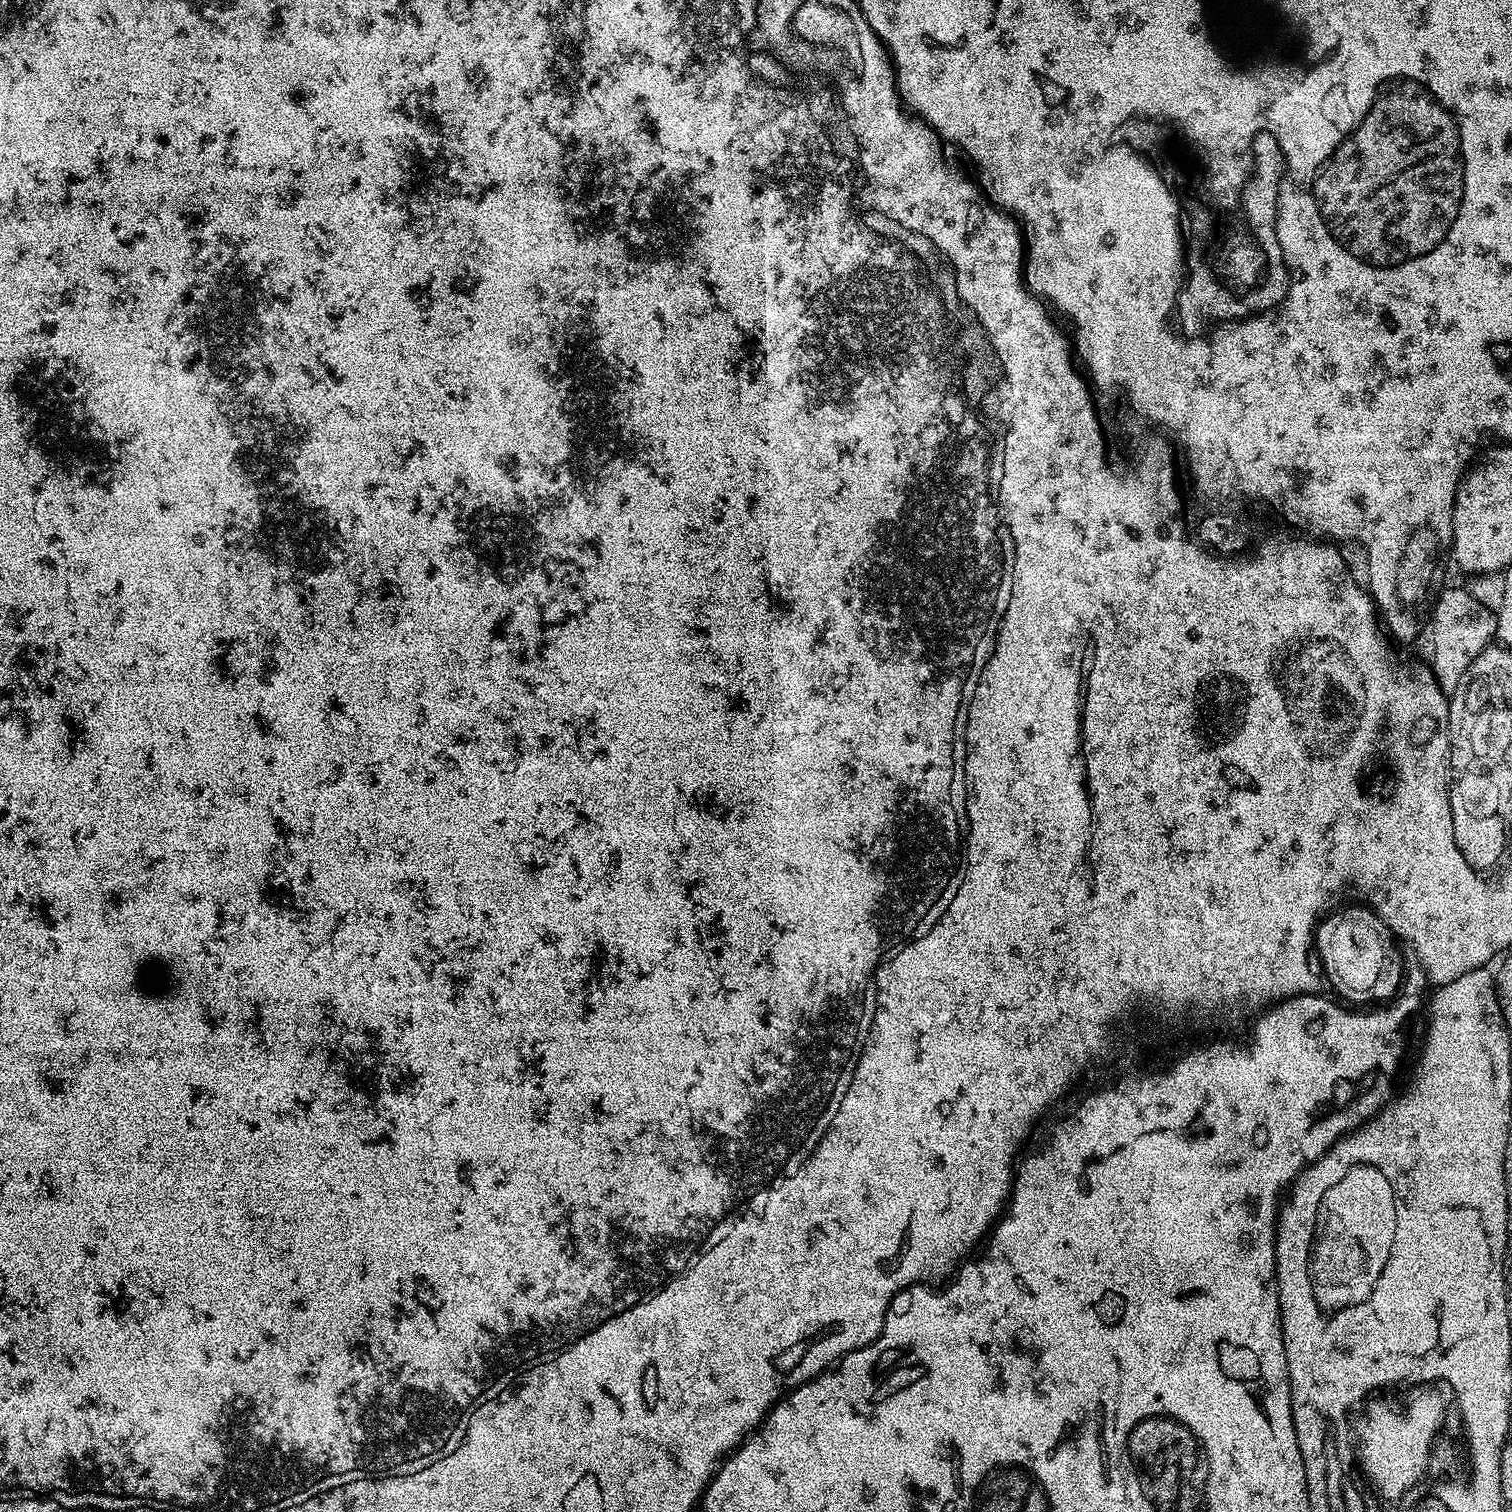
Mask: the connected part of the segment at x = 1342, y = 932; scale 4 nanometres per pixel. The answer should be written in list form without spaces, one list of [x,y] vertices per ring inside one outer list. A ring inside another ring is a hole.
[[[1362,904],[1326,916],[1314,933],[1314,948],[1317,955],[1320,954],[1329,982],[1352,1002],[1384,1002],[1399,991],[1404,973],[1402,956],[1395,943],[1395,937],[1380,916]]]

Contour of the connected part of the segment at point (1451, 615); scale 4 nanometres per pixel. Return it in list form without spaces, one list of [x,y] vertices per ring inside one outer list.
[[[1445,587],[1436,599],[1436,605],[1433,608],[1433,615],[1430,620],[1430,632],[1432,628],[1432,669],[1433,676],[1439,682],[1441,691],[1451,694],[1457,688],[1458,682],[1469,668],[1474,658],[1493,641],[1496,635],[1497,620],[1496,612],[1484,606],[1476,597],[1462,588]]]

